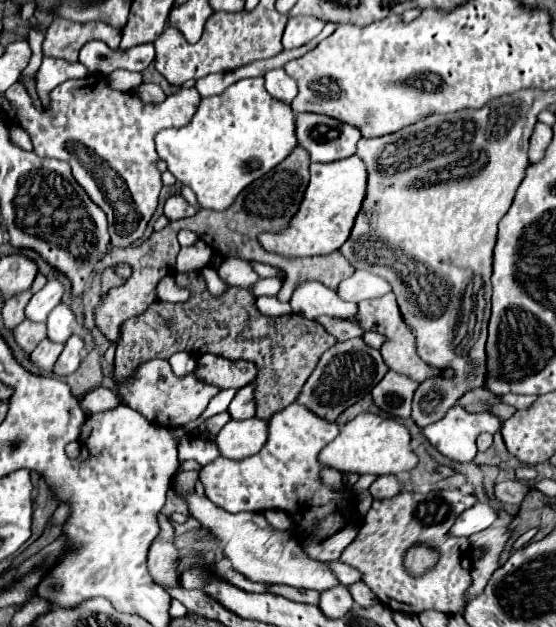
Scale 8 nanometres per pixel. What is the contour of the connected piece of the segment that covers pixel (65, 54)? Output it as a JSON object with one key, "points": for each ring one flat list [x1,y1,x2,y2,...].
{"points":[[54,18,54,24,48,26,46,38,42,42,42,54,48,58,62,58,68,62,78,60,80,48,90,40,101,39,110,48,118,48,121,32,106,26,104,22,70,22,64,18]]}

